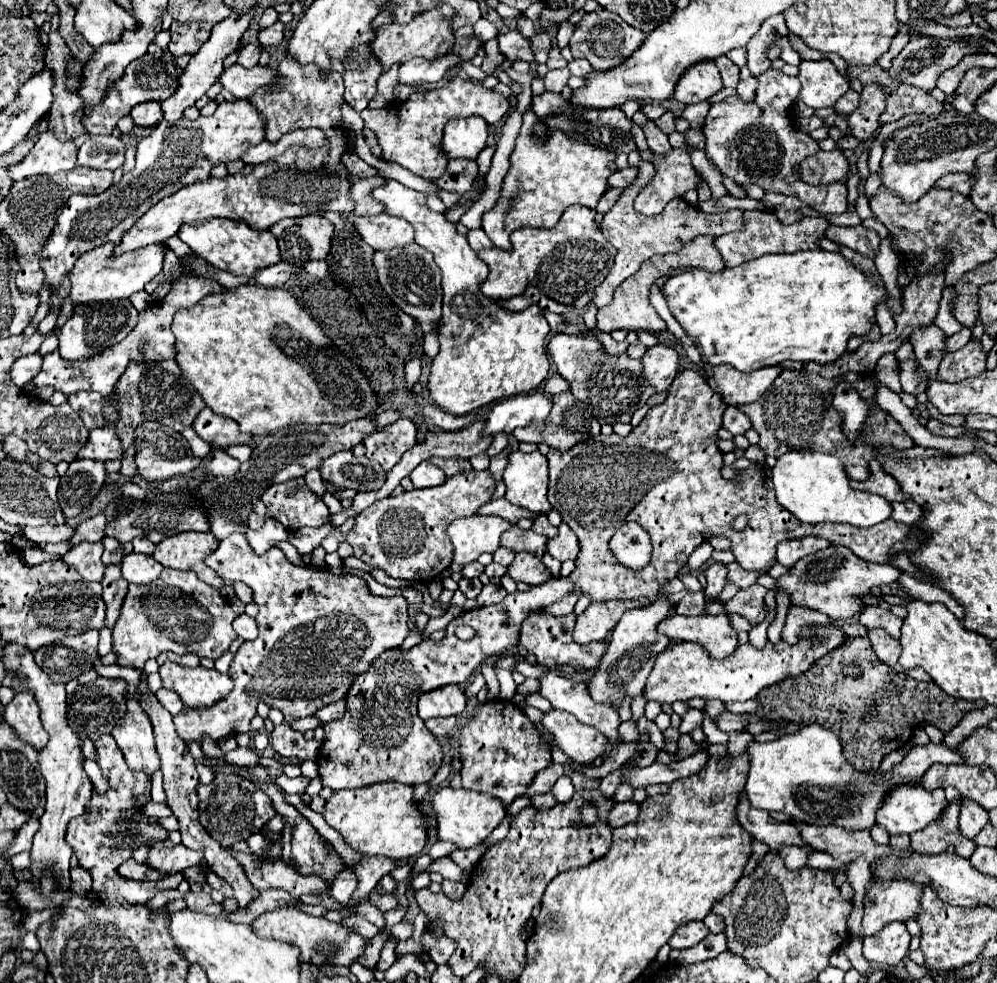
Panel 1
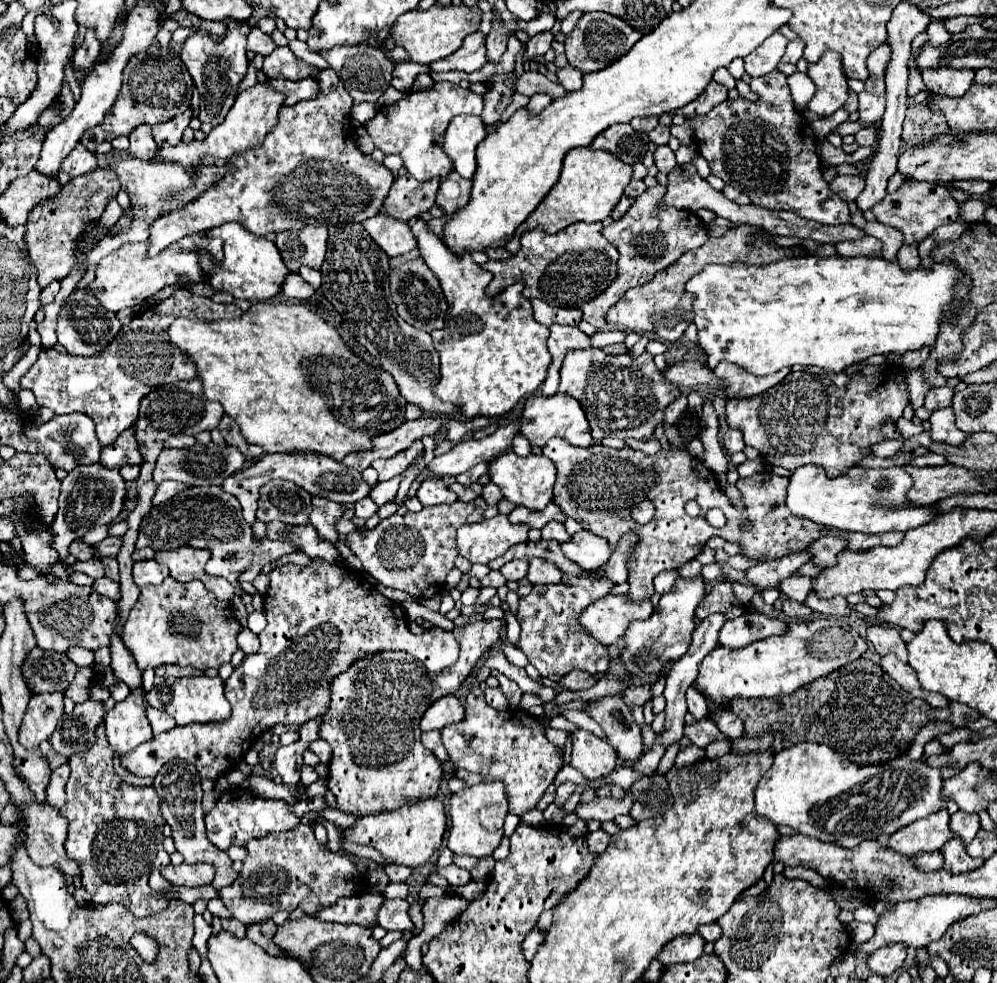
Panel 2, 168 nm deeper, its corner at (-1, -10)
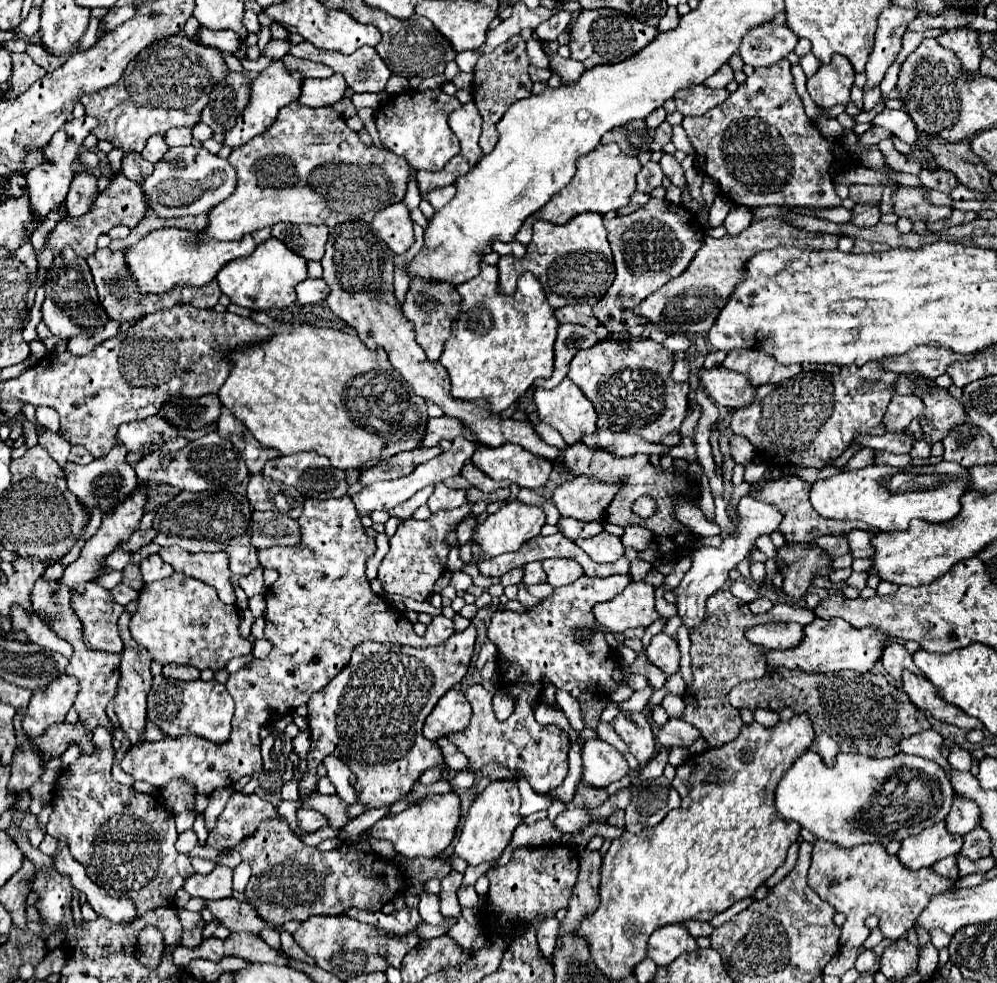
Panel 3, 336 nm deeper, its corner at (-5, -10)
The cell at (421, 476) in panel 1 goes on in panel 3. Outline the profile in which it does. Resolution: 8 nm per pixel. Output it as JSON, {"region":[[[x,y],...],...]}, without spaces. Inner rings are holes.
{"region":[[[438,483],[434,493],[430,495],[428,499],[428,507],[430,511],[450,511],[450,509],[456,509],[456,507],[462,507],[466,505],[466,493],[460,491],[460,489],[450,489],[446,487],[444,483]]]}

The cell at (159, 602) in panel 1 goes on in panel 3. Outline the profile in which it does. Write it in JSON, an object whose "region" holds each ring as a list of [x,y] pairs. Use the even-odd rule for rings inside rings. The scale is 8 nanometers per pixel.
{"region":[[[174,573],[166,579],[154,581],[154,583],[146,583],[140,589],[140,599],[138,599],[138,611],[132,615],[130,619],[130,633],[132,639],[142,645],[144,649],[148,649],[150,657],[154,661],[160,661],[162,665],[166,663],[176,663],[176,665],[184,665],[184,667],[196,667],[196,669],[212,669],[212,671],[220,671],[226,667],[226,663],[232,657],[238,655],[248,655],[252,653],[252,645],[248,639],[242,639],[238,633],[238,607],[236,605],[226,605],[218,599],[216,591],[212,587],[208,587],[206,583],[194,579],[194,577],[186,577],[182,573]]]}

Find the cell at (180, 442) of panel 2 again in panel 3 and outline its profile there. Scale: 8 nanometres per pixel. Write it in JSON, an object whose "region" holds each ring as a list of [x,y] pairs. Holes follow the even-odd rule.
{"region":[[[159,415],[122,423],[118,431],[118,441],[122,441],[128,451],[146,451],[150,443],[164,443],[174,437],[178,437],[177,428]]]}

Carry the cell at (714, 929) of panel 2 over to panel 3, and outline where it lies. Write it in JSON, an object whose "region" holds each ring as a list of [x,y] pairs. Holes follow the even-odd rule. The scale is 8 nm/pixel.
{"region":[[[692,919],[692,921],[686,921],[682,925],[686,927],[686,931],[692,937],[710,937],[710,933],[712,933],[712,925],[710,923],[694,923],[694,919]]]}

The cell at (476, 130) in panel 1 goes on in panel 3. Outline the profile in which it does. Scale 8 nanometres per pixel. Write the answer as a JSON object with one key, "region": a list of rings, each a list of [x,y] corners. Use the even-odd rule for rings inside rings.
{"region":[[[472,101],[464,103],[460,109],[448,115],[448,123],[450,123],[450,129],[456,133],[456,137],[460,139],[462,155],[470,161],[470,165],[474,165],[482,157],[482,151],[478,145],[478,139],[482,133],[482,119],[478,115],[476,105]]]}

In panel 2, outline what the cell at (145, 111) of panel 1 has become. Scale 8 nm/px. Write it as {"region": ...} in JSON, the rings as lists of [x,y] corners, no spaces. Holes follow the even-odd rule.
{"region":[[[150,125],[136,127],[136,129],[130,133],[130,149],[128,149],[130,155],[148,161],[148,159],[154,155],[156,149],[158,149],[158,143],[156,143],[154,137],[152,137],[152,127],[150,127]]]}

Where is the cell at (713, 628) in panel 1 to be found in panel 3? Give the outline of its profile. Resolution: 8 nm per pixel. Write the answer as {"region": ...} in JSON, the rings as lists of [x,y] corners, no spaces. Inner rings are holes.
{"region":[[[768,623],[746,631],[746,639],[768,649],[790,649],[802,643],[804,627],[798,623]]]}

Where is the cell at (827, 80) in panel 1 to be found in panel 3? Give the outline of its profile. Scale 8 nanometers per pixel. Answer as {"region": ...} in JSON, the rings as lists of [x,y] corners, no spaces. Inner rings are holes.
{"region":[[[834,55],[828,65],[822,65],[814,77],[808,79],[808,93],[820,107],[834,107],[850,101],[850,87],[854,83],[854,69],[844,55]]]}

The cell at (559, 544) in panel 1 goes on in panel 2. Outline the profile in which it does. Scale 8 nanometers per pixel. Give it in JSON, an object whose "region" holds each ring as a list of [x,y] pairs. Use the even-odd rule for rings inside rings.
{"region":[[[588,531],[574,533],[572,539],[562,543],[560,547],[562,547],[562,553],[566,555],[566,559],[578,563],[586,571],[598,569],[612,555],[612,551],[608,547],[608,541],[602,539],[602,537],[590,535]]]}

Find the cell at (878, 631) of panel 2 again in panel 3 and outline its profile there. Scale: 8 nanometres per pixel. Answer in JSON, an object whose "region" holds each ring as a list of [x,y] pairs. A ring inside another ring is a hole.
{"region":[[[890,643],[890,645],[884,649],[884,653],[882,653],[882,665],[884,665],[886,673],[888,673],[894,681],[898,681],[898,683],[902,683],[902,671],[904,671],[904,669],[908,669],[908,671],[912,671],[912,673],[916,673],[916,675],[922,675],[922,671],[918,671],[918,667],[914,665],[912,655],[910,655],[910,653],[904,649],[904,645],[900,645],[900,643]]]}

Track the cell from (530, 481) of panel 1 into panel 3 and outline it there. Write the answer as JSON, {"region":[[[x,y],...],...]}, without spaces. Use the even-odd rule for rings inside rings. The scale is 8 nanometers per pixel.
{"region":[[[504,443],[502,447],[478,445],[472,463],[492,479],[508,479],[528,489],[544,485],[552,473],[550,461],[512,443]]]}

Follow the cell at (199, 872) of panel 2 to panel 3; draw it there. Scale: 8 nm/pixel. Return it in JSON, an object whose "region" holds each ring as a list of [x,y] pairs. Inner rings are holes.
{"region":[[[214,867],[210,875],[192,875],[186,879],[184,889],[192,897],[202,899],[224,899],[232,897],[232,869]]]}

